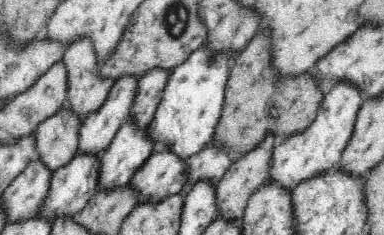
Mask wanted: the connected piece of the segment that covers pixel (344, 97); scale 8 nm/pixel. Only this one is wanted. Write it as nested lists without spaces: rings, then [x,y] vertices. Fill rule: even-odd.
[[[350,82],[336,84],[332,92],[324,96],[316,120],[304,132],[288,136],[274,146],[268,182],[292,194],[296,186],[302,186],[304,182],[310,182],[312,178],[318,178],[320,174],[328,174],[332,168],[338,168],[338,162],[342,160],[342,152],[346,150],[354,134],[356,128],[354,124],[362,104],[364,98],[362,94],[358,94],[358,90],[354,90],[354,84]]]

